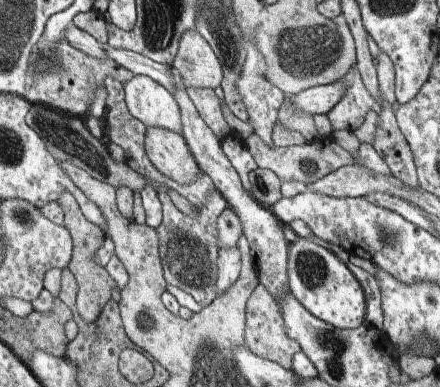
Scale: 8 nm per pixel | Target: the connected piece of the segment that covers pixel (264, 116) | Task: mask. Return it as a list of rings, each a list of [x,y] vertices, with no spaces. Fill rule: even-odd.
[[[251,37],[246,45],[245,62],[243,63],[240,78],[236,82],[236,88],[241,97],[241,101],[247,109],[250,120],[253,122],[254,133],[268,145],[274,145],[272,141],[272,130],[277,119],[283,117],[284,113],[281,109],[282,103],[286,100],[286,94],[275,85],[271,85],[265,79],[267,64],[265,57],[259,51],[255,43],[255,37]]]

